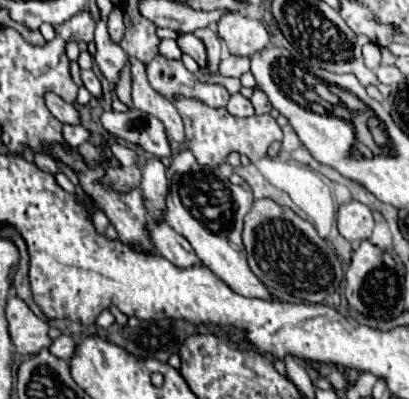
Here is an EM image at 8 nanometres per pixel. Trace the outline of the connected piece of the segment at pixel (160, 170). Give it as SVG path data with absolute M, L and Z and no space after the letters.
M148 158L144 168L142 168L142 184L140 190L144 198L144 206L148 208L152 218L162 218L162 208L164 208L164 198L168 192L168 180L166 180L166 166L162 164L160 158Z

